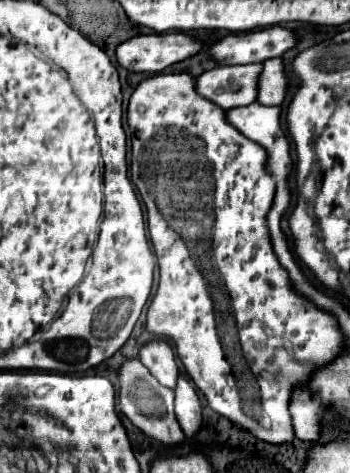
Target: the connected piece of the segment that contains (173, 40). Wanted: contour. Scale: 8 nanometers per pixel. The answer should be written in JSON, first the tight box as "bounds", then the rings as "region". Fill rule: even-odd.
{"bounds":[115,33,201,73],"region":[[[183,33],[137,35],[115,51],[117,63],[133,73],[161,73],[165,67],[195,55],[201,45]]]}

